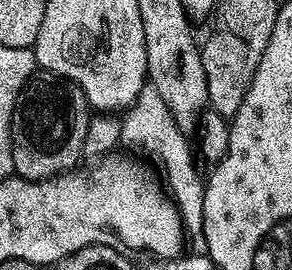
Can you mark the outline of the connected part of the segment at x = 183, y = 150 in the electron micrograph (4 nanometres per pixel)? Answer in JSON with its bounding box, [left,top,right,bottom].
[121,82,205,234]

